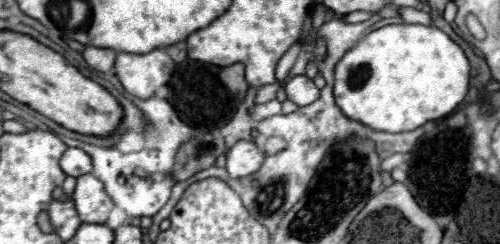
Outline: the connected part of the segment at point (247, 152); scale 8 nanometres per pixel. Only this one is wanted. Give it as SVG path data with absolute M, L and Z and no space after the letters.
M238 140L226 154L226 170L230 178L242 178L254 174L262 166L264 154L254 142Z

